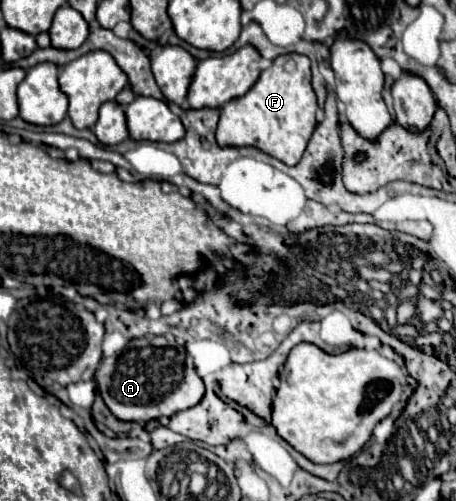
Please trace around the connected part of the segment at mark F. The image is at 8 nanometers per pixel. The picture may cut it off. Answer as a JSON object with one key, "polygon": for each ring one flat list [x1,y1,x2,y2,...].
{"polygon":[[299,53,281,55,259,75,257,83,245,95,223,105,217,127,217,143,221,147,251,145,287,165,295,165,299,163,317,125,317,107,317,97,311,87,309,59]]}

